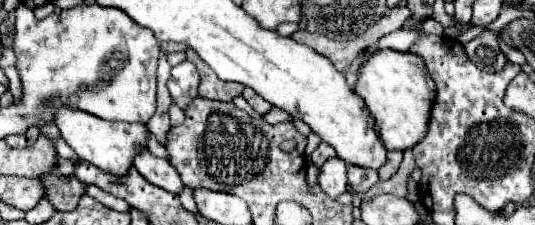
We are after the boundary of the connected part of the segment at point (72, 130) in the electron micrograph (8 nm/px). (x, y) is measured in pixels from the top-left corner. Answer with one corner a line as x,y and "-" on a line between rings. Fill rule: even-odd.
62,105
54,113
54,123
60,129
62,139
76,151
82,161
96,165
98,169
106,169
114,175
124,175
134,161
134,155
146,147
146,125
142,123
122,123
122,121
104,121
80,109
70,109

